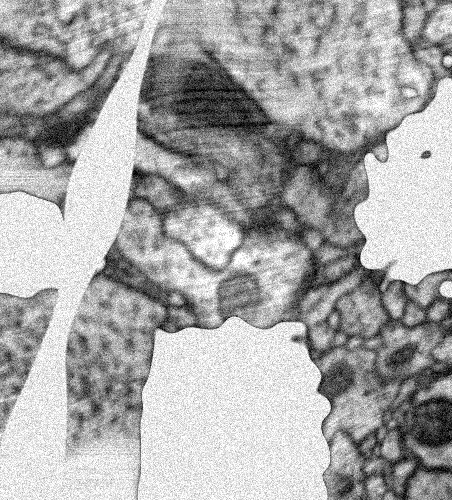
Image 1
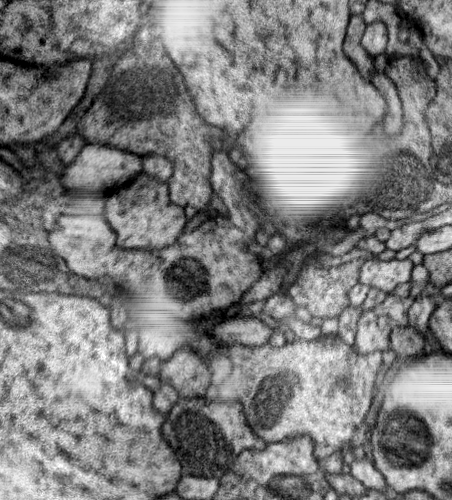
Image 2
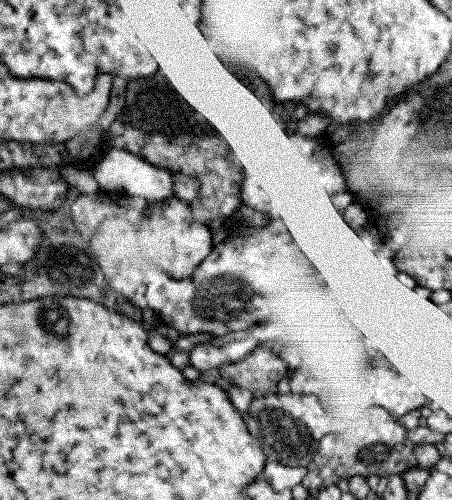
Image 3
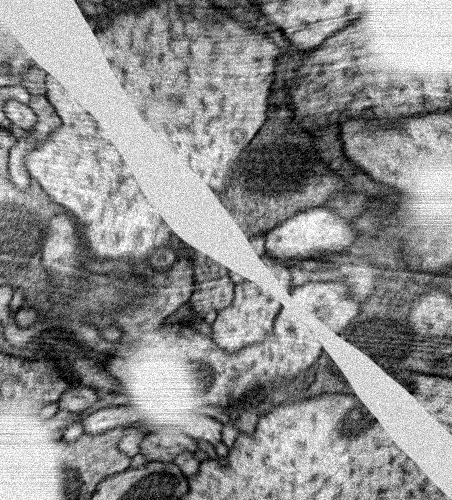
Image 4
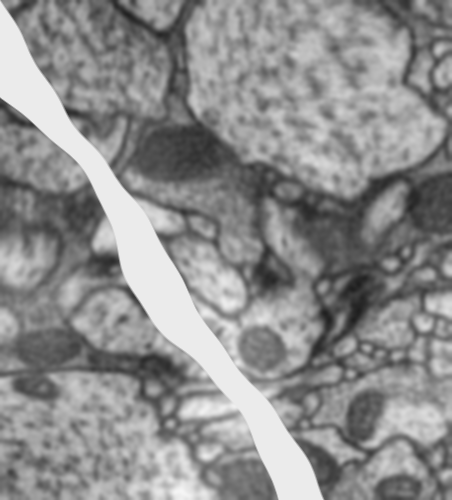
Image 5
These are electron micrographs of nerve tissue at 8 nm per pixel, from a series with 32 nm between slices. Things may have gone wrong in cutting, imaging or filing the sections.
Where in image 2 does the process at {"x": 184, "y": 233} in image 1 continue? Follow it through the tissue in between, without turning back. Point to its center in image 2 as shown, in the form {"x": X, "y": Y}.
{"x": 147, "y": 223}

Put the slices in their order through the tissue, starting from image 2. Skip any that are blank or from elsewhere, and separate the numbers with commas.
2, 4, 5, 3, 1

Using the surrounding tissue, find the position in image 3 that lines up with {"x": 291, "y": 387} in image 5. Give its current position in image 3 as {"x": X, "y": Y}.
{"x": 265, "y": 337}

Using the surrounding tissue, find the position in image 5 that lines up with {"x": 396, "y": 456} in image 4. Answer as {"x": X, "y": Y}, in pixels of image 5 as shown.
{"x": 5, "y": 418}

